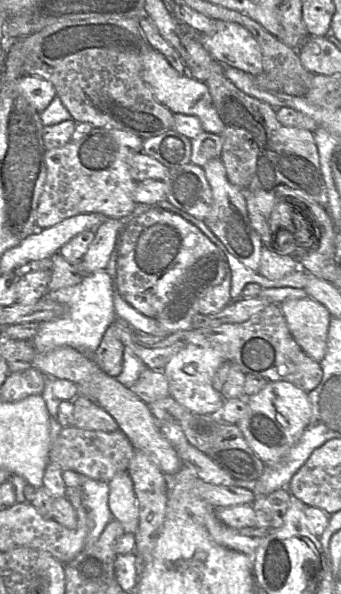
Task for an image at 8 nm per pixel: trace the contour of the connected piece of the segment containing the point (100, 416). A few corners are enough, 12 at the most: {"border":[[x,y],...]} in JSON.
{"border":[[78,394],[73,427],[105,432],[119,429],[113,416]]}

